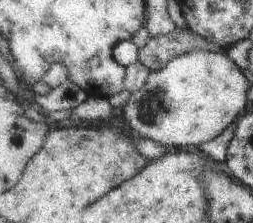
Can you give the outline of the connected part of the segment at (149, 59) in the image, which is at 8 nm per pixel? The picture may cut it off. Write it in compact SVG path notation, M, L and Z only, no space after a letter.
M190 28L178 29L170 35L150 37L146 45L139 50L139 60L153 72L160 71L169 65L173 59L192 53L194 49L210 49L210 51L228 52L208 39L200 37Z

